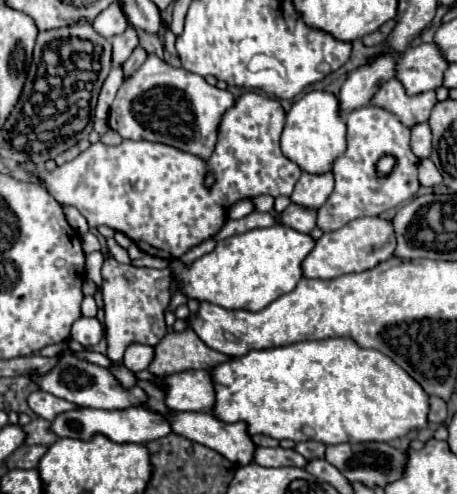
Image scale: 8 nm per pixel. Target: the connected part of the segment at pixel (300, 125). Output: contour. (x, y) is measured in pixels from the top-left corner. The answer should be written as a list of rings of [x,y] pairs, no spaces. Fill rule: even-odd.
[[[312,90],[298,98],[286,114],[282,132],[282,152],[302,170],[322,174],[332,168],[332,162],[346,150],[346,122],[340,110],[340,100],[332,92]]]

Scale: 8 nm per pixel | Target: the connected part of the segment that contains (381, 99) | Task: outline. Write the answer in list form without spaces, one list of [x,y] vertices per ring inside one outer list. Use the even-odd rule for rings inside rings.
[[[392,78],[386,84],[380,86],[376,96],[372,98],[374,106],[386,108],[392,114],[396,114],[406,126],[414,126],[420,122],[426,122],[430,118],[430,112],[436,104],[436,92],[422,92],[408,96],[402,82]]]

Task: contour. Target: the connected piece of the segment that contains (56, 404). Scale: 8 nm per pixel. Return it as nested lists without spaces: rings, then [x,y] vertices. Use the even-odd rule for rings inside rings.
[[[36,390],[28,396],[28,406],[34,410],[34,414],[38,414],[44,420],[52,420],[56,414],[76,408],[72,402],[66,402],[48,392],[42,392],[42,390]]]

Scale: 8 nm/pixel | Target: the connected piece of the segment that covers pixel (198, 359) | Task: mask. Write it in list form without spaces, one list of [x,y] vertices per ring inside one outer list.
[[[194,330],[168,332],[154,346],[154,360],[148,370],[156,376],[168,376],[186,370],[210,370],[216,364],[230,360],[226,354],[220,354],[208,348]]]

